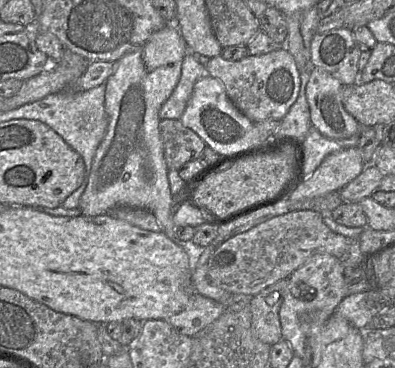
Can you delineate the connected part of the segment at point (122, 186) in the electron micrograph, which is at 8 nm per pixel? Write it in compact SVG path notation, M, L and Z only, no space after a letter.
M168 23L162 29L153 33L151 37L147 40L147 42L141 48L125 54L116 63L114 63L114 71L112 72L112 74L109 76L109 78L105 82L106 84L105 110L109 118L109 123L108 123L108 127L106 129L105 135L96 149L90 170L87 173L86 188L81 195L78 208L81 210L83 215L92 215L92 216L105 214L116 206L131 206L131 207L137 207L137 208L144 208L144 209L151 211L155 215L161 227L162 232L164 232L173 241L184 246L184 248L189 253L190 269L191 269L192 281L193 281L193 273L197 266L198 257L199 257L198 247L201 247L201 246L196 245L193 241L181 241L178 239L178 236L176 233L177 225L173 221L173 195L171 193L169 179L168 179L169 168L165 160L163 142L162 142L160 131L159 131L159 122L161 120L159 117L160 109L162 105L164 104L164 102L172 94L173 90L175 89L176 85L179 82L179 79L181 76L182 63L188 52L189 52L188 46L183 36L181 35L178 27L172 23Z

